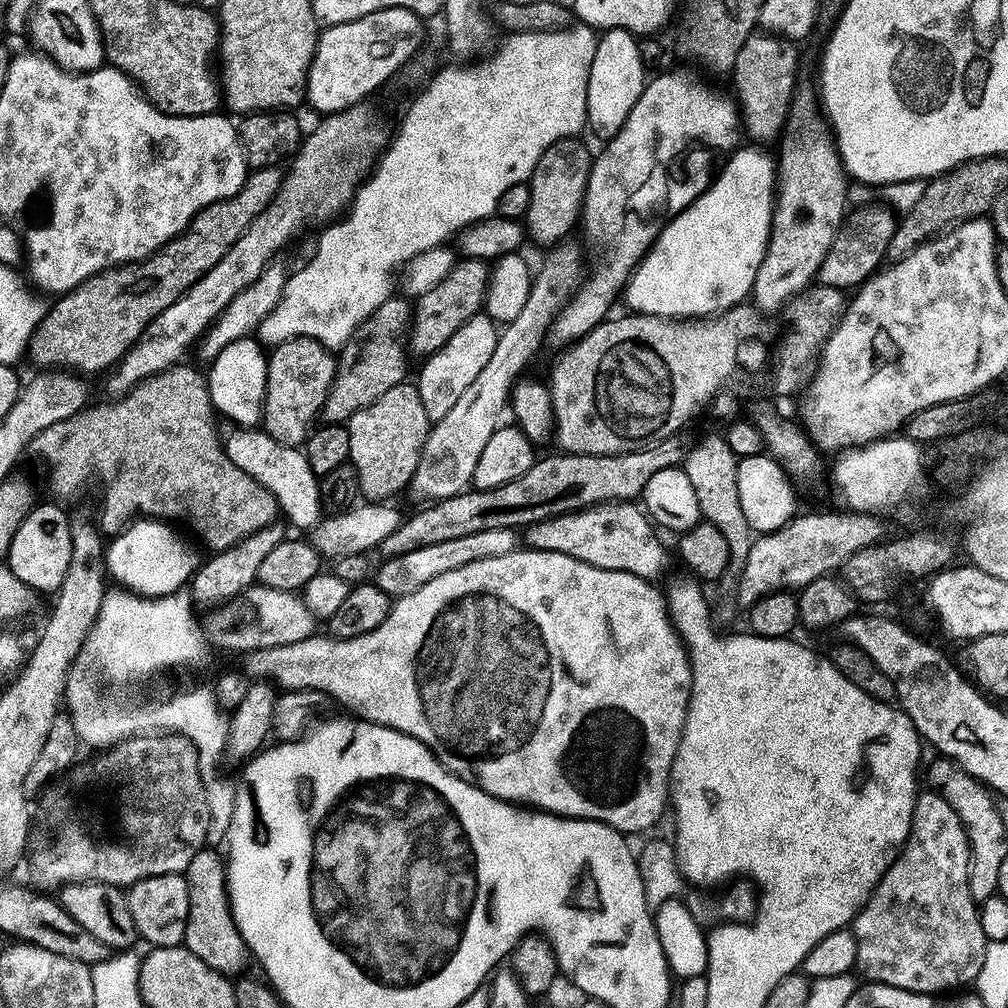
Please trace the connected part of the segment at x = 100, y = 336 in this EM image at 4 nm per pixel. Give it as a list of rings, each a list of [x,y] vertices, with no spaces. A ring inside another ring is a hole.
[[[279,167],[254,168],[249,171],[248,176],[242,182],[242,190],[225,200],[214,202],[206,206],[200,213],[188,223],[180,235],[175,236],[170,243],[163,244],[153,256],[148,256],[144,260],[137,260],[135,264],[122,264],[115,268],[107,268],[96,276],[91,276],[86,282],[82,282],[70,292],[65,292],[59,297],[60,300],[51,305],[45,318],[37,326],[36,332],[27,345],[27,355],[32,355],[32,360],[44,370],[71,370],[76,374],[84,372],[98,372],[102,368],[109,368],[124,359],[129,348],[143,336],[151,320],[156,320],[166,306],[178,302],[198,278],[202,278],[246,234],[250,222],[270,206],[274,194],[278,194],[280,184],[284,181],[284,172]]]

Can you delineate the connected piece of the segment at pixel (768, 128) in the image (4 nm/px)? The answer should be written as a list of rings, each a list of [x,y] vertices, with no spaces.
[[[760,30],[742,42],[742,50],[738,50],[738,58],[734,58],[730,79],[736,87],[734,96],[738,101],[742,132],[757,145],[768,146],[764,144],[772,139],[773,143],[788,123],[792,95],[798,87],[796,75],[800,72],[800,52],[796,48],[799,47],[783,36]]]

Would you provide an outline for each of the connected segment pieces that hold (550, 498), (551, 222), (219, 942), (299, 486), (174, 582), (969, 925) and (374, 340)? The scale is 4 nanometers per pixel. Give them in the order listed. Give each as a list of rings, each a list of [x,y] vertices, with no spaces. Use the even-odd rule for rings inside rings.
[[[677,434],[651,444],[648,448],[623,452],[617,456],[555,454],[545,460],[537,459],[530,470],[514,478],[514,482],[493,488],[473,487],[457,496],[429,503],[429,508],[414,513],[409,520],[408,517],[401,519],[398,528],[379,545],[378,552],[384,558],[409,554],[410,551],[436,546],[440,542],[449,542],[484,530],[523,530],[529,524],[549,520],[551,516],[577,512],[592,504],[610,504],[613,500],[635,501],[643,497],[646,482],[650,482],[658,470],[683,465],[686,443],[682,437]]]
[[[569,138],[554,142],[538,158],[538,166],[534,166],[532,175],[527,181],[530,190],[530,208],[526,217],[526,232],[536,244],[553,246],[559,244],[569,235],[572,227],[577,227],[584,207],[584,191],[590,178],[593,153],[583,144],[583,139]]]
[[[212,846],[203,847],[191,859],[189,868],[183,872],[186,886],[190,890],[190,914],[186,918],[183,947],[198,954],[198,958],[202,958],[202,962],[206,962],[206,966],[232,978],[247,969],[244,967],[247,966],[248,960],[250,964],[250,953],[232,917],[225,857],[221,853],[219,856],[216,851],[217,849]]]
[[[236,426],[224,436],[224,452],[234,466],[254,478],[263,488],[273,494],[279,511],[296,528],[308,532],[316,527],[323,517],[320,503],[319,477],[310,470],[303,451],[299,447],[284,446],[275,442],[262,428]]]
[[[137,518],[107,541],[104,566],[109,577],[117,580],[121,589],[138,596],[168,596],[185,587],[198,567],[196,552],[175,532],[171,523],[151,518]]]
[[[938,790],[921,791],[916,797],[903,848],[896,853],[895,860],[878,882],[872,896],[850,925],[858,946],[856,968],[861,977],[865,976],[865,981],[925,994],[944,994],[947,988],[960,990],[963,984],[971,985],[975,981],[984,961],[986,941],[982,934],[978,901],[970,894],[968,871],[971,866],[972,851],[962,818],[954,814],[954,806],[950,806]]]
[[[403,295],[388,297],[374,314],[370,314],[356,328],[356,333],[339,349],[334,382],[326,394],[322,409],[325,424],[344,424],[358,410],[378,402],[390,386],[405,383],[404,371],[408,368],[409,353],[406,351],[406,337],[412,323],[413,305]]]

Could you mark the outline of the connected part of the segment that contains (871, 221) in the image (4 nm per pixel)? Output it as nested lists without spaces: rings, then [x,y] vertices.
[[[860,208],[845,219],[820,267],[818,280],[821,285],[843,290],[855,289],[885,263],[887,247],[897,225],[887,212],[889,209],[884,208]]]

